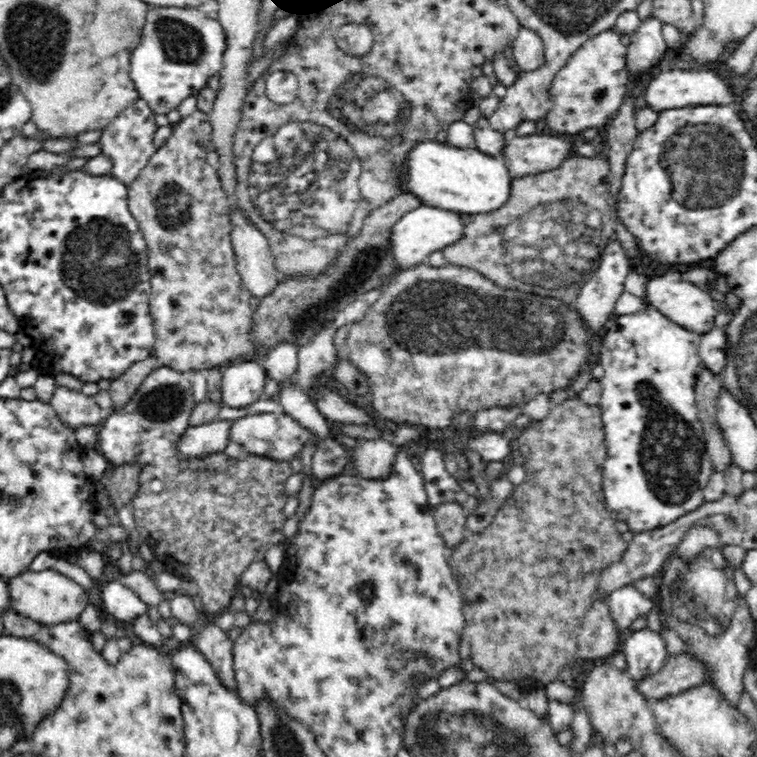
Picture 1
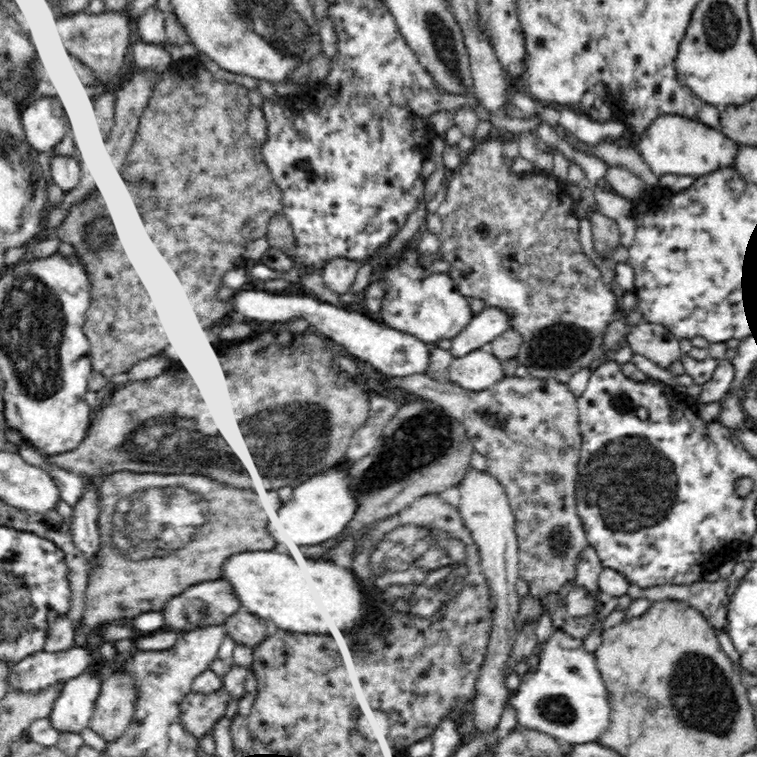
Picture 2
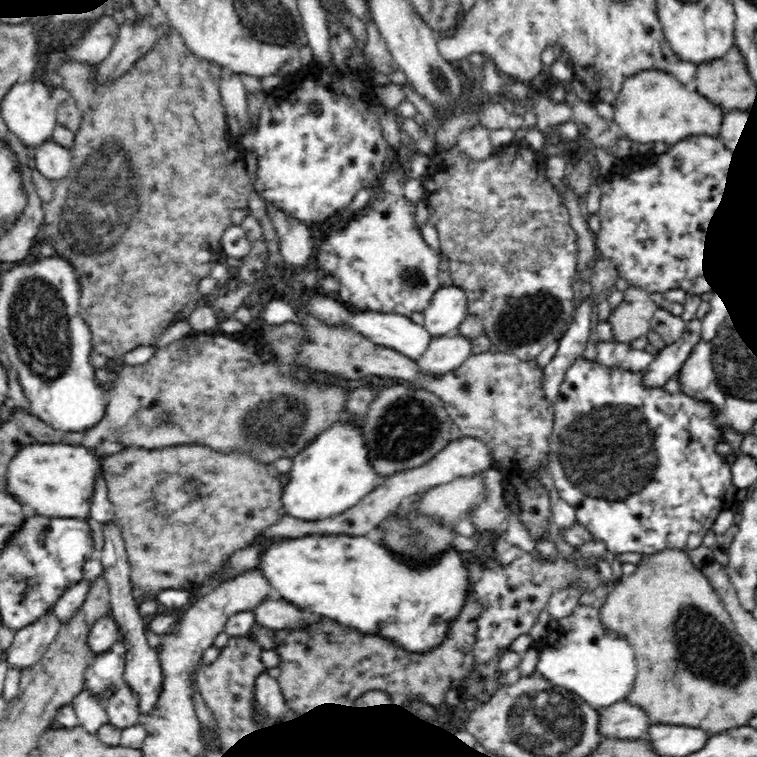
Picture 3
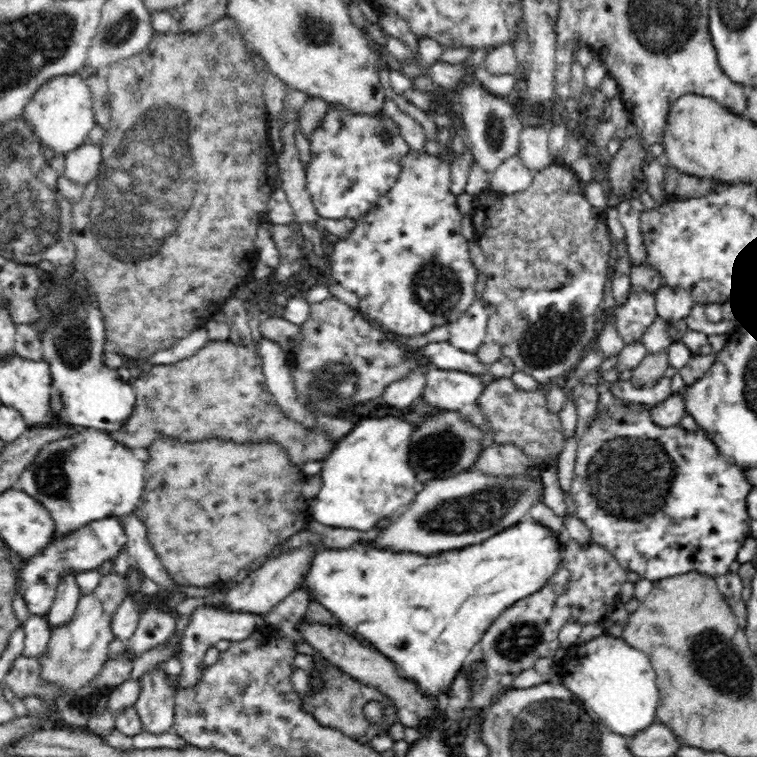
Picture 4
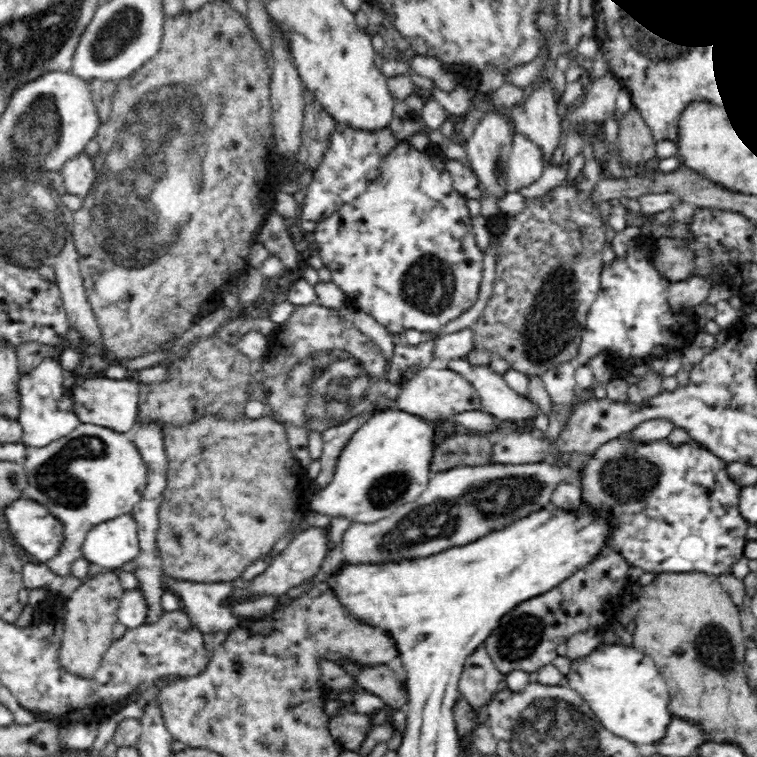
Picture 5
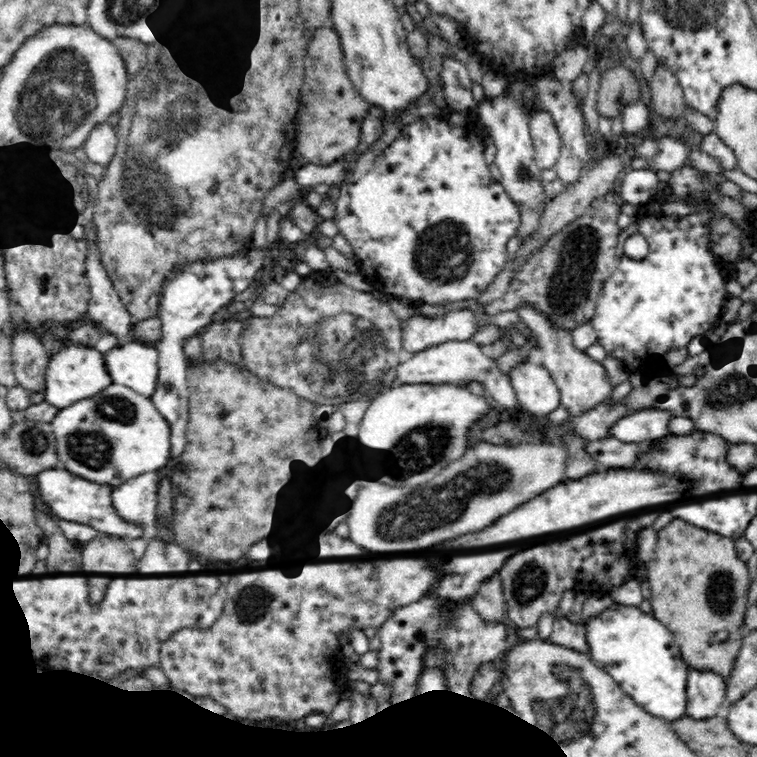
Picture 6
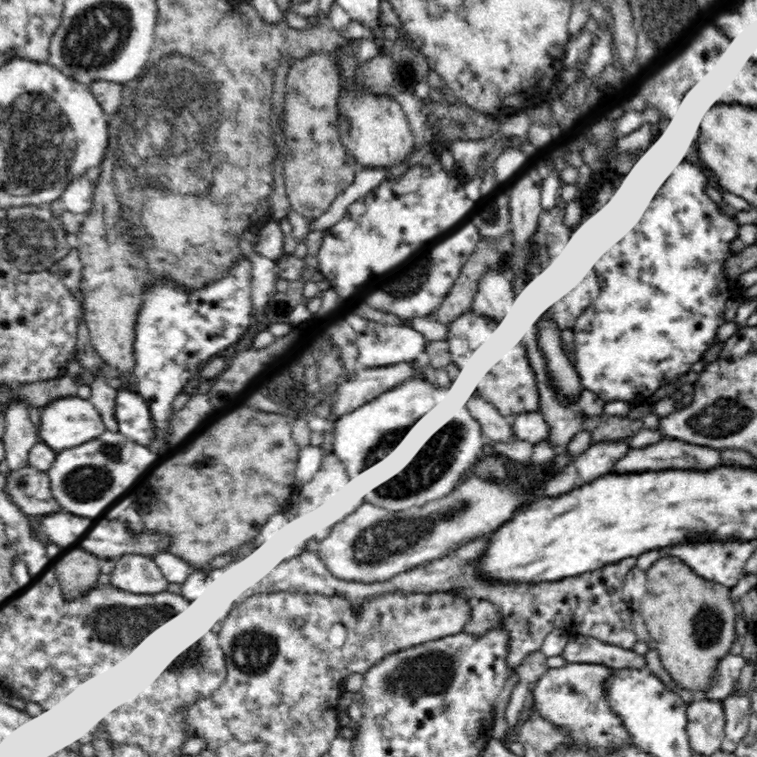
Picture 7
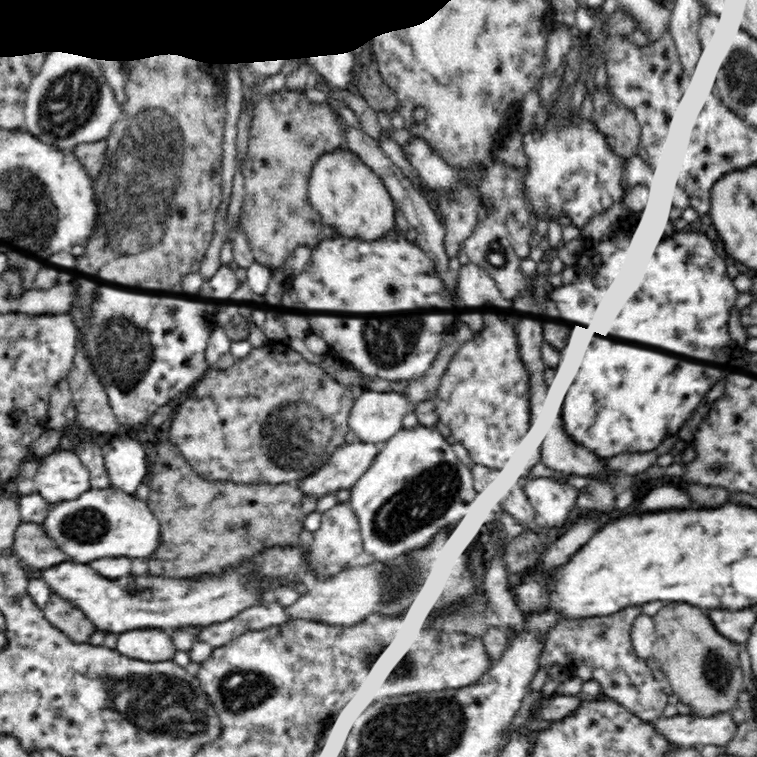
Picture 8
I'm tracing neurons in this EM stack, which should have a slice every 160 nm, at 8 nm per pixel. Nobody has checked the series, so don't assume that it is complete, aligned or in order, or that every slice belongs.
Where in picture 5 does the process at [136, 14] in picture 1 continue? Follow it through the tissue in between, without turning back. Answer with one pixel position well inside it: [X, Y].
[705, 641]

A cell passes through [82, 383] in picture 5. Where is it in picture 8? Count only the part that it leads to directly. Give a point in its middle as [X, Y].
[126, 459]

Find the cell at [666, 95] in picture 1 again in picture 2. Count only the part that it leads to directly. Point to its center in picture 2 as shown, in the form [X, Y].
[37, 672]

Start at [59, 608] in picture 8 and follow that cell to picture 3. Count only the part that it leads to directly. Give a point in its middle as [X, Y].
[54, 683]

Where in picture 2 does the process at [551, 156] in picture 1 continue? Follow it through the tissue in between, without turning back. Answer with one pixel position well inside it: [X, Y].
[209, 603]

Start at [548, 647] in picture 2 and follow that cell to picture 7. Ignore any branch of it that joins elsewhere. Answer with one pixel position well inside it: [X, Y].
[657, 720]

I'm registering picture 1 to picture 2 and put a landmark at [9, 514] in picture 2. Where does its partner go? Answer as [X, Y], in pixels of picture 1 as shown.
[683, 262]

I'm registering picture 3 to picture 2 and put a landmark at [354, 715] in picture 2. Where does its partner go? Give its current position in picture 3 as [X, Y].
[366, 686]

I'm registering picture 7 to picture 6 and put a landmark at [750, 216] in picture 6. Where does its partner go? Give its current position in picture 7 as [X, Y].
[732, 241]

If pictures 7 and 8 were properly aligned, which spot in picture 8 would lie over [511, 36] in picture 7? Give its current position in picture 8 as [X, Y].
[480, 88]

